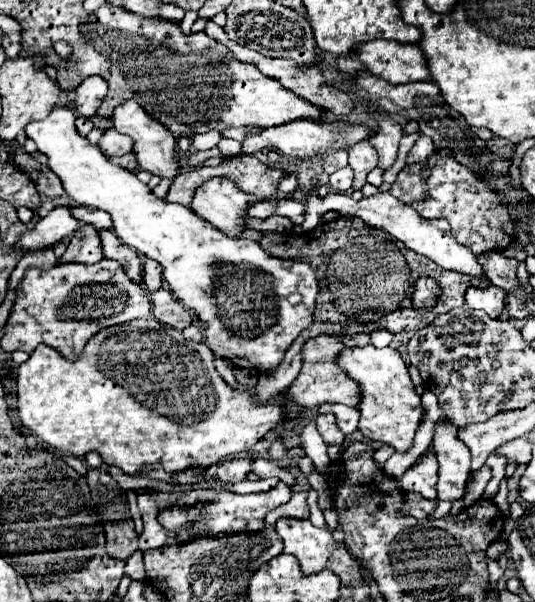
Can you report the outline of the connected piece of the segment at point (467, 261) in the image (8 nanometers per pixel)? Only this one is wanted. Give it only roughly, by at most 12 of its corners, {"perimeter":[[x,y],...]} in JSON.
{"perimeter":[[305,192],[305,232],[325,212],[359,216],[445,270],[483,276],[447,220],[427,220],[389,192]]}

